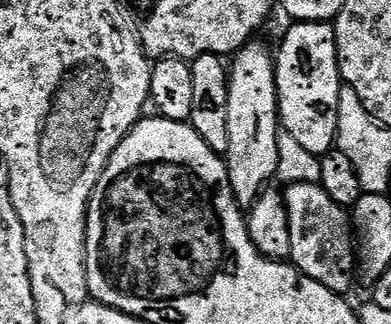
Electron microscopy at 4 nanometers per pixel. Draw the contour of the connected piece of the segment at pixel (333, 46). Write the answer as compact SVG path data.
M302 21L290 26L281 41L281 50L276 50L275 53L279 125L304 150L316 155L324 155L337 144L337 116L343 88L341 63L337 60L337 30L332 24L324 21Z

